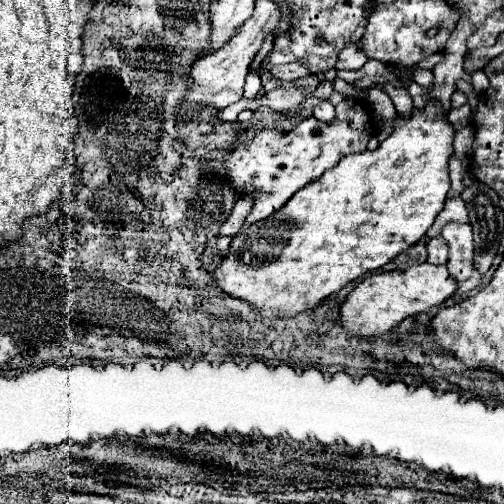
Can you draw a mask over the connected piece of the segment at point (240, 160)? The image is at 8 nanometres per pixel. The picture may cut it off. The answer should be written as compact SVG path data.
M336 106L336 118L330 124L318 122L314 116L302 120L290 132L278 132L276 128L266 128L258 132L250 142L236 146L228 154L224 166L234 188L242 194L254 196L254 208L248 214L246 222L258 222L268 218L276 208L282 208L294 192L304 184L320 178L326 170L334 168L340 158L352 152L366 150L366 144L372 134L360 134L360 124L352 124L347 119L347 110Z

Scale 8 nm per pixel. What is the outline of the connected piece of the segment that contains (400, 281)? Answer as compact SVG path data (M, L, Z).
M422 262L400 272L378 272L364 278L346 298L346 302L340 308L342 326L352 336L380 336L382 332L388 332L394 326L398 326L404 318L426 312L432 306L440 306L456 292L456 288L458 284L450 276L446 264L436 266L430 262Z

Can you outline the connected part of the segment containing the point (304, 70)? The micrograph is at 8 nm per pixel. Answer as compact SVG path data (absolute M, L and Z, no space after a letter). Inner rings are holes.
M296 60L292 64L282 64L282 66L268 66L272 74L276 74L276 78L284 78L284 80L296 80L302 76L308 76L310 70L302 60Z

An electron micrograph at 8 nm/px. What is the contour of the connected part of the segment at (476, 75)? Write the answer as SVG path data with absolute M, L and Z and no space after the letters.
M482 70L472 72L472 86L474 86L474 90L476 90L478 94L482 94L482 92L488 90L488 78L486 78L486 74L484 74Z

